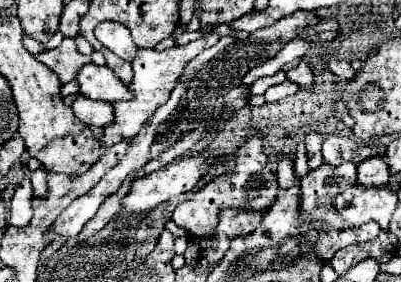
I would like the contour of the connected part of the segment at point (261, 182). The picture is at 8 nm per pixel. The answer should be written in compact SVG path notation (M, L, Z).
M253 135L237 151L235 171L229 173L229 175L215 177L201 191L197 191L191 201L185 201L185 203L177 205L177 209L173 211L173 221L179 227L183 227L185 231L201 237L201 235L211 233L211 229L215 229L215 225L219 223L217 209L221 205L241 207L241 209L267 209L275 203L275 197L277 197L277 177L269 169L267 155L263 153L263 137Z

